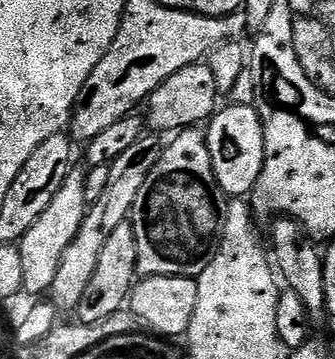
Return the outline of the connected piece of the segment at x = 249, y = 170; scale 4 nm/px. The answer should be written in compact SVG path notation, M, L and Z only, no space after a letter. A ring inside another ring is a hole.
M251 104L227 106L222 110L223 107L205 126L209 156L213 160L213 172L217 176L217 184L223 189L224 195L243 198L255 189L263 171L265 160L263 121L259 119L259 111Z

